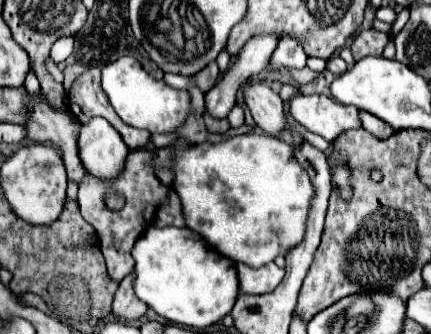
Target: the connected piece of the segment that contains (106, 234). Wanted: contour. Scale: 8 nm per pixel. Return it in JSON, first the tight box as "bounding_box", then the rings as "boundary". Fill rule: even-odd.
{"bounding_box":[78,149,168,281],"boundary":[[[148,149],[130,151],[126,157],[126,163],[124,163],[124,169],[112,181],[98,179],[90,171],[86,171],[86,175],[82,177],[80,187],[78,187],[80,213],[96,229],[96,233],[100,237],[100,249],[104,253],[106,267],[108,267],[108,273],[112,279],[120,281],[128,273],[132,273],[132,269],[134,269],[134,259],[130,255],[132,245],[148,229],[148,225],[152,225],[156,209],[160,207],[160,201],[164,201],[166,195],[168,195],[168,187],[164,187],[158,181],[158,177],[154,175],[152,153]],[[110,189],[116,193],[122,193],[126,197],[126,205],[120,211],[110,211],[102,201],[106,191],[110,191]]]}

